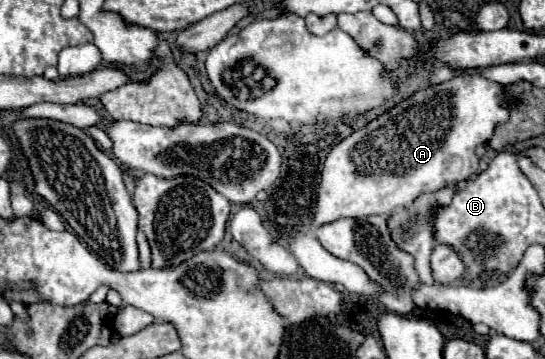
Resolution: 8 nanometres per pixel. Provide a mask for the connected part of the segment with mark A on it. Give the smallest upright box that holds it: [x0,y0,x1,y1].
[311,74,509,226]

